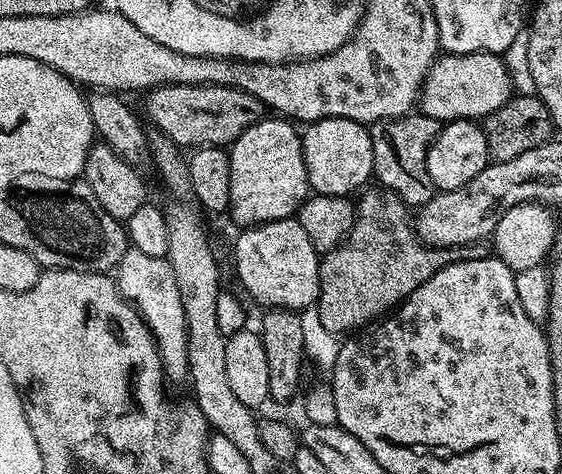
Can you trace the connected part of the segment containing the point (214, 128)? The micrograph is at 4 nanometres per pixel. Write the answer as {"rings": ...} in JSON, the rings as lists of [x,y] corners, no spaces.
{"rings":[[[170,83],[153,87],[146,92],[143,107],[151,118],[154,130],[180,149],[196,147],[222,147],[235,142],[249,125],[265,117],[265,105],[257,97],[236,87],[221,85],[181,85]]]}

